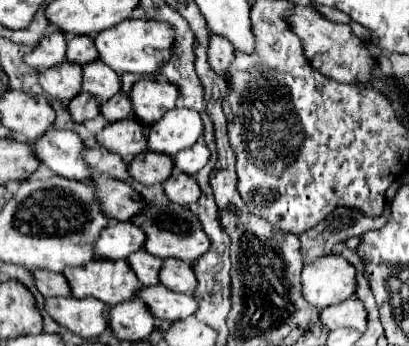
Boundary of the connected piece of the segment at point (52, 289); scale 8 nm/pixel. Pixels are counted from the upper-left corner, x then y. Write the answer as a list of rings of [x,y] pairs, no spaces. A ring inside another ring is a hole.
[[[38,269],[38,271],[32,271],[32,277],[34,277],[34,285],[44,297],[70,297],[68,281],[64,279],[62,273],[50,273],[50,271]]]

